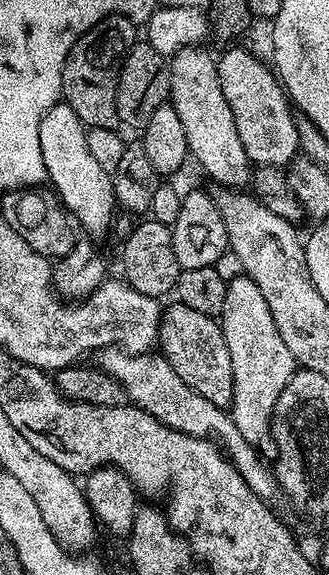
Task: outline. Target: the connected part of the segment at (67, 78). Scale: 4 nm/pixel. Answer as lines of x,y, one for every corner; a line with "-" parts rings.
104,16
98,24
91,26
91,30
84,32
69,51
63,66
61,94
64,103
69,104
89,128
118,127
117,79
121,64
138,36
138,29
126,16

